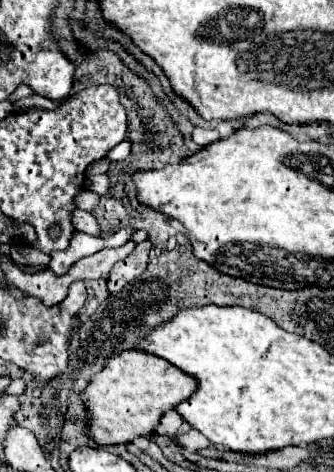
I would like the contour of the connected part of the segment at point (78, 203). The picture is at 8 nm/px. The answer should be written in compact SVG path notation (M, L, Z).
M82 190L82 192L74 198L74 206L80 208L80 210L92 212L92 206L96 204L96 198L100 198L100 196L94 194L94 192L90 192L90 190Z

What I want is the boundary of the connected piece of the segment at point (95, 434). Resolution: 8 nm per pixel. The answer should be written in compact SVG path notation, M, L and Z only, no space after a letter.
M124 350L112 356L106 366L90 378L82 394L88 426L86 436L100 446L128 444L136 436L152 436L162 414L172 410L182 398L188 398L194 388L196 380L188 378L182 370L176 370L170 362L144 354L144 350Z

